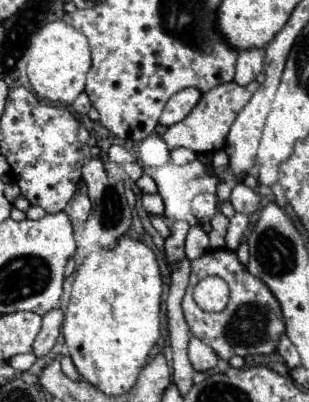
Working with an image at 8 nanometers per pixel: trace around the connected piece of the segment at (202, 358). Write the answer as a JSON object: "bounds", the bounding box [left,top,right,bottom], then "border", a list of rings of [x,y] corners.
{"bounds":[188,337,218,371],"border":[[[192,337],[192,339],[190,339],[188,357],[190,357],[190,361],[192,361],[192,365],[194,365],[196,371],[208,371],[208,369],[212,369],[212,367],[216,365],[216,361],[218,361],[216,353],[214,353],[206,343],[202,343],[198,337]]]}

